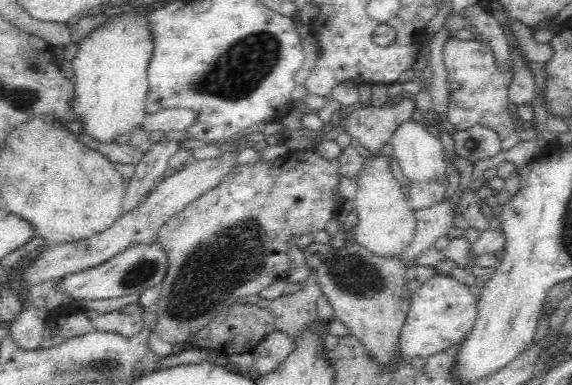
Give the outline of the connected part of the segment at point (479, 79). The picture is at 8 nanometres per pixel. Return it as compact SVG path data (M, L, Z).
M476 35L470 39L458 40L450 37L442 48L443 63L449 80L455 80L459 88L449 96L446 116L456 130L470 130L473 126L494 130L500 137L501 150L510 150L518 144L519 128L514 122L515 116L508 113L509 86L513 74L498 71L494 65L494 55L487 43L478 42Z

